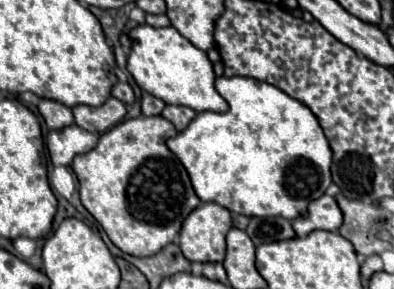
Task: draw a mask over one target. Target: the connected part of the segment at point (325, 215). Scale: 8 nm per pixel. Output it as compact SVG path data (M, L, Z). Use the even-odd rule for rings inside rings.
M322 195L316 201L310 201L308 213L292 221L292 227L298 237L306 237L314 229L336 231L340 225L342 225L342 213L336 205L336 199L330 195Z

